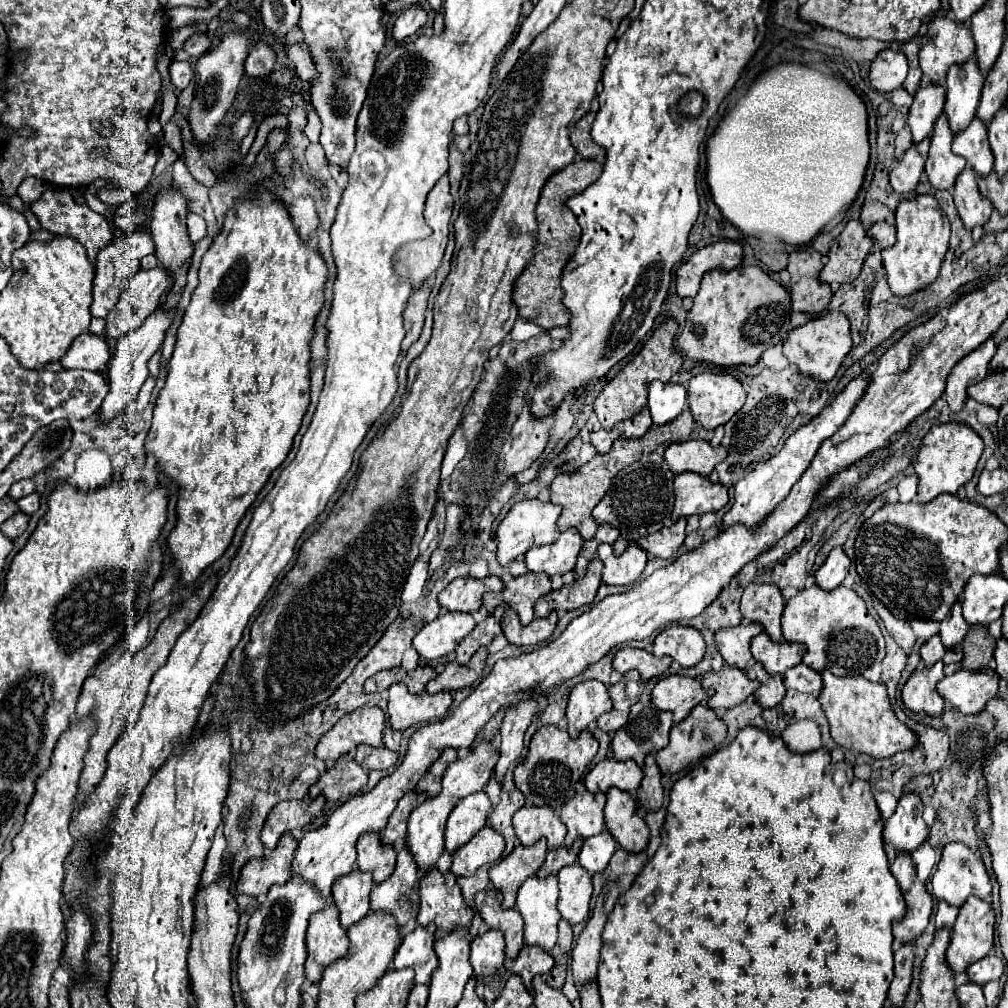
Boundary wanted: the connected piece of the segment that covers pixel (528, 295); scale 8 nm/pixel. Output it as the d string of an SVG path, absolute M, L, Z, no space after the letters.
M597 100L591 106L591 112L587 112L571 130L571 142L577 148L577 152L583 158L593 158L593 160L577 160L569 168L563 168L555 172L547 184L541 190L541 200L537 206L537 220L539 220L539 248L531 264L523 270L521 278L517 278L517 290L515 290L515 304L519 306L519 316L531 318L537 326L541 328L555 328L555 326L567 326L571 320L569 310L565 310L565 304L561 302L563 298L563 288L561 288L561 278L563 278L563 268L571 260L573 252L577 250L577 244L581 240L581 226L575 218L575 214L569 210L565 204L571 196L581 194L587 186L591 186L603 172L603 160L605 160L605 148L595 144L591 138L591 124L597 114Z

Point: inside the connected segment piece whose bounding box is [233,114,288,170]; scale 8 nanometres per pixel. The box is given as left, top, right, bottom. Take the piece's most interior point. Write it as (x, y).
(277, 120)

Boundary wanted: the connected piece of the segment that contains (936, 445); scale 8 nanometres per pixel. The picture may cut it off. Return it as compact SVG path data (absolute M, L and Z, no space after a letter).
M961 424L933 426L933 430L929 430L929 434L923 438L923 446L913 462L913 468L919 476L917 502L927 504L943 492L957 494L957 490L973 478L981 454L983 454L983 442L969 426L961 426Z

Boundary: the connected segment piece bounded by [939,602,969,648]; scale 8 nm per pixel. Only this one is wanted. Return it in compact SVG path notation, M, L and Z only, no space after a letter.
M957 602L957 606L951 608L949 618L945 618L945 620L941 622L941 632L939 632L939 636L941 636L943 646L945 646L945 648L953 648L953 646L961 644L963 638L965 638L965 634L967 634L967 630L969 630L969 626L967 626L967 622L963 620L963 616L961 616L961 604Z

